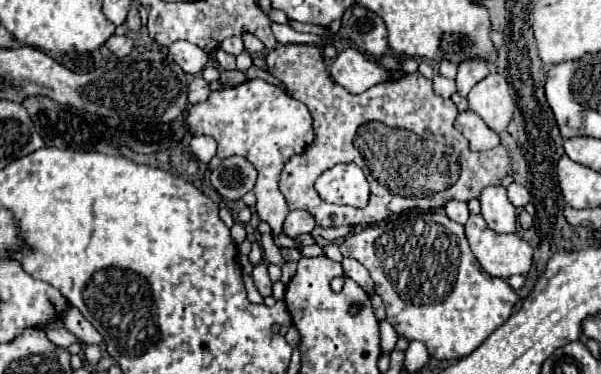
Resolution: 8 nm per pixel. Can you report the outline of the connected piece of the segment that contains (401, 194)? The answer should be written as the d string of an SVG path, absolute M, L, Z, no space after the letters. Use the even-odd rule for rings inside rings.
M277 45L271 49L265 57L268 71L281 81L281 87L301 103L305 103L313 115L313 129L315 129L315 141L305 149L301 155L293 157L279 179L279 189L287 199L289 209L305 209L311 213L319 227L341 227L341 225L353 225L353 227L367 227L384 221L387 213L401 213L405 209L439 209L447 201L469 201L477 199L481 189L487 185L499 185L505 175L511 173L511 161L507 155L507 149L503 145L497 145L489 151L473 153L467 145L467 139L455 129L455 113L457 107L451 99L443 99L433 93L431 81L425 79L419 71L407 73L399 79L389 79L383 83L377 83L375 87L351 95L345 87L339 87L327 71L325 59L321 55L319 45ZM337 163L355 163L363 169L369 181L369 203L363 209L347 207L347 205L333 205L323 201L315 191L315 179L327 171L329 167L335 167Z

